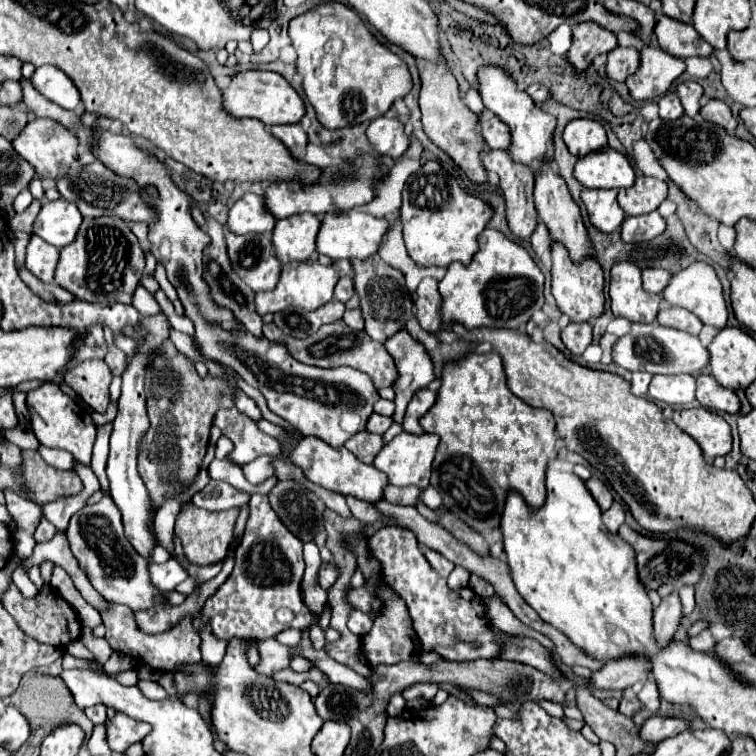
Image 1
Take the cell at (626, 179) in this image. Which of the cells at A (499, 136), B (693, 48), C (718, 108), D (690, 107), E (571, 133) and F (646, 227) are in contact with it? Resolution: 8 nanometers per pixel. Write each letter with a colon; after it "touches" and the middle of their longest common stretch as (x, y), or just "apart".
A: apart
B: apart
C: apart
D: apart
E: touches (591, 152)
F: apart

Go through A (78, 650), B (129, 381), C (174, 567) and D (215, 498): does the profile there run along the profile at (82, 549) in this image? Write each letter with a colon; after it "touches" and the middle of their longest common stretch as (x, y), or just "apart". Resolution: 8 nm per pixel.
A: apart
B: touches (124, 530)
C: touches (153, 583)
D: apart

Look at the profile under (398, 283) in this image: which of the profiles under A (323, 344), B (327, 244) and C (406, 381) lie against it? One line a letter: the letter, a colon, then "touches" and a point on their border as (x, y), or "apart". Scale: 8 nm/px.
A: touches (372, 338)
B: touches (364, 258)
C: touches (394, 334)

